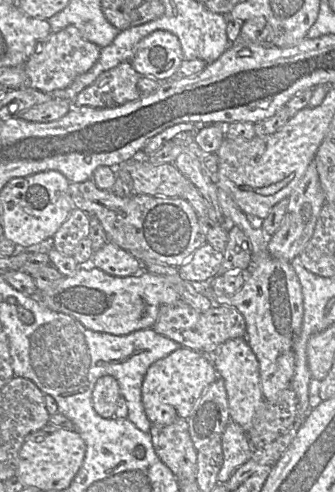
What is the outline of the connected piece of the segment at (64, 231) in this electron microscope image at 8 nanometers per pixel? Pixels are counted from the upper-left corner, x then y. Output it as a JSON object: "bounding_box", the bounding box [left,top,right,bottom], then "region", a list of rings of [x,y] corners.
{"bounding_box":[51,208,90,256],"region":[[[74,208],[66,221],[51,238],[52,247],[66,256],[72,256],[78,243],[88,237],[90,216]]]}

